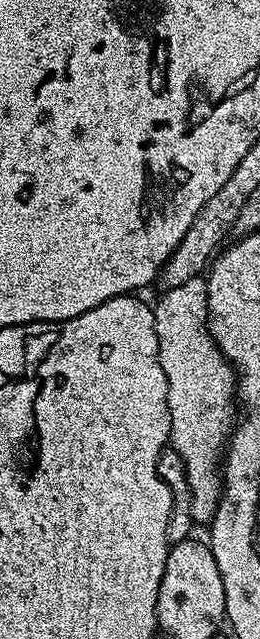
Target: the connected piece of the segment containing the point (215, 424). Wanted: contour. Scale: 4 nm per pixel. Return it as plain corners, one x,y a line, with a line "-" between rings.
194,276
184,286
167,288
161,293
158,304
153,305
154,325
158,339
160,366
168,382
168,410
170,411
169,447
184,458
184,472
188,474
188,486
192,490
192,518
195,525
206,526
218,509
220,495
220,461
228,437
236,423
236,372
228,363
206,326
206,282
202,276

